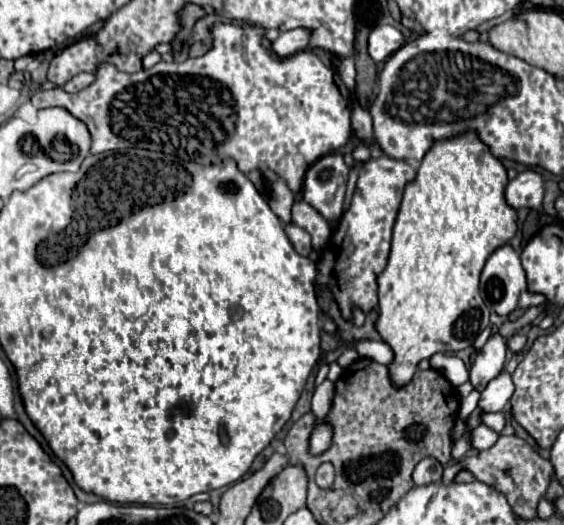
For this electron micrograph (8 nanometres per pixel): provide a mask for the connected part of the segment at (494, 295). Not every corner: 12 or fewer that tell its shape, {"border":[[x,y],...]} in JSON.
{"border":[[510,244],[488,258],[480,276],[486,306],[500,316],[547,301],[528,290]]}

